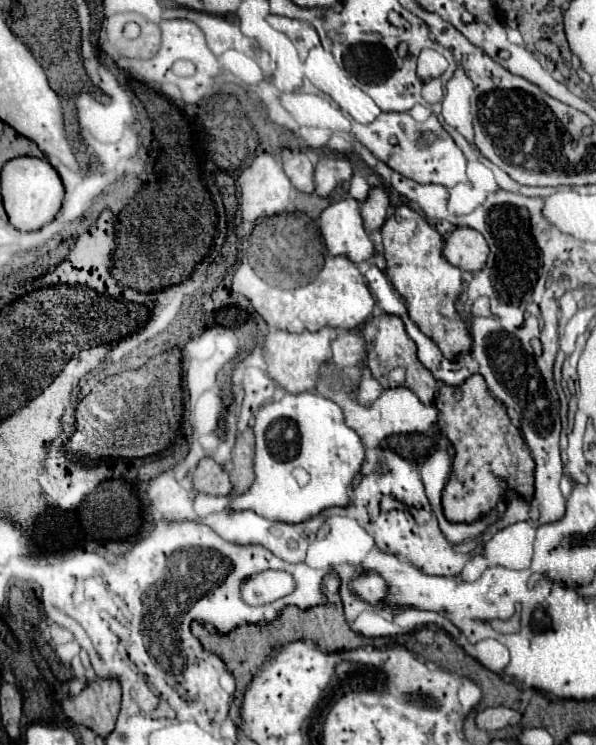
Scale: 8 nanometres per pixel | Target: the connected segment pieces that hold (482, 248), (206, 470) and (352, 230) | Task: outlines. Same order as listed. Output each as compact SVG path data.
M456 227L444 241L444 257L462 271L480 271L486 265L488 245L472 227Z
M202 459L192 473L194 489L198 493L206 495L230 495L232 483L228 479L228 473L222 465L218 465L214 459Z
M342 199L326 207L320 215L320 233L332 257L346 255L352 263L368 261L374 253L370 235L360 217L360 203L356 199Z

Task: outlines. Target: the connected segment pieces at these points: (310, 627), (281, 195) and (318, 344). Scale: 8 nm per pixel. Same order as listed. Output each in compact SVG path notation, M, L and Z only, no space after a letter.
M336 601L336 633L334 629L330 633L326 633L328 627L334 627L334 605L330 605L324 613L320 611L320 607L314 607L314 609L308 609L308 611L300 611L298 607L286 607L282 611L282 615L268 623L268 625L242 625L238 629L234 629L230 635L222 635L222 633L216 633L216 635L210 635L206 631L204 625L200 623L192 623L192 633L196 635L196 639L202 643L202 647L214 655L218 655L228 671L234 675L236 679L236 693L234 693L234 701L232 701L232 709L230 709L230 717L232 721L240 727L242 725L242 719L240 719L240 705L242 705L242 695L248 687L248 683L252 681L252 677L256 675L256 671L262 667L262 663L270 657L270 653L286 643L292 643L294 639L310 639L314 641L322 651L344 651L344 649L356 649L356 647L362 647L362 645L368 645L372 643L370 639L362 637L362 635L356 635L350 631L350 627L346 625L344 617L342 617L342 605Z
M268 153L258 155L252 161L252 165L246 171L242 171L242 175L238 177L238 185L240 185L240 211L242 211L244 221L256 221L258 217L280 215L286 211L290 203L292 183L286 177L282 165Z
M324 327L320 331L302 331L302 333L288 333L288 331L280 331L280 329L270 329L270 333L266 335L264 341L264 359L268 365L268 373L270 377L288 393L304 393L304 391L312 391L318 379L318 367L330 359L332 349L330 349L330 341L338 335L338 329L332 327Z

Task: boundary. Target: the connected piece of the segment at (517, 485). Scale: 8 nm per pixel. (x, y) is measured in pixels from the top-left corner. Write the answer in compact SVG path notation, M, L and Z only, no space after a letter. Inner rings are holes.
M472 375L464 385L450 387L444 385L440 395L436 397L436 407L440 411L438 415L438 427L440 433L452 443L454 447L454 459L452 459L452 473L448 477L448 483L442 491L442 509L450 523L474 523L492 509L496 509L498 501L502 501L510 491L532 499L534 497L534 461L530 455L528 445L524 443L518 427L512 425L506 409L502 403L494 399L494 395L488 391L486 381L482 375Z

